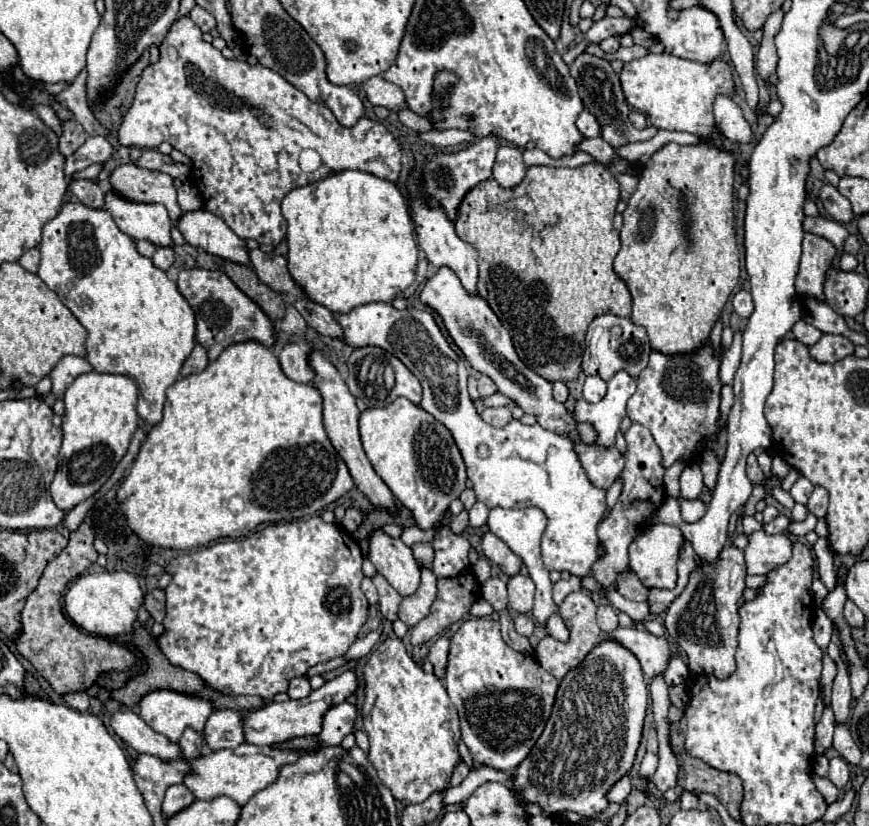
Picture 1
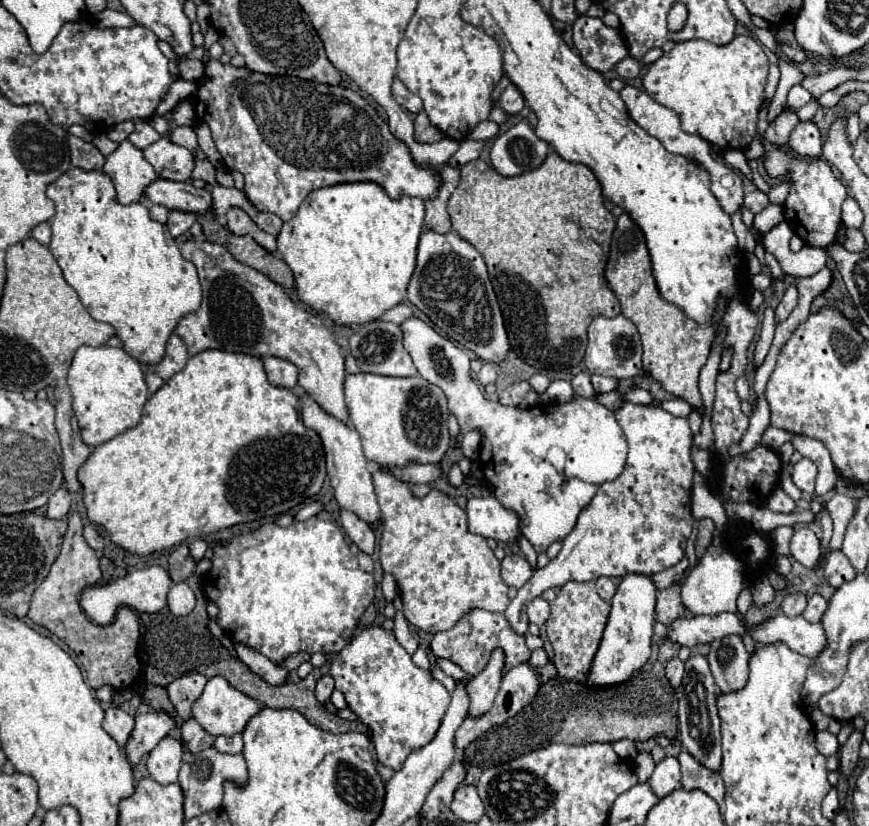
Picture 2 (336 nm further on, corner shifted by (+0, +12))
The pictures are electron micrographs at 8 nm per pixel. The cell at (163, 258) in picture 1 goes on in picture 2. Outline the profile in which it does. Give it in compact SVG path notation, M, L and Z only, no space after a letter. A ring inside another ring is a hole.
M173 209L173 211L169 213L169 219L167 219L169 233L171 233L173 237L179 237L179 235L183 235L185 231L189 231L191 225L193 225L197 219L199 219L197 213L187 213L187 211L177 211L177 209Z

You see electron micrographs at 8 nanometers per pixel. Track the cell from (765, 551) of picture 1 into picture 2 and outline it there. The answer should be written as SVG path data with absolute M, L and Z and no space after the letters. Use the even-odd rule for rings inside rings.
M797 527L791 539L791 555L805 567L815 567L821 557L821 541L809 527Z

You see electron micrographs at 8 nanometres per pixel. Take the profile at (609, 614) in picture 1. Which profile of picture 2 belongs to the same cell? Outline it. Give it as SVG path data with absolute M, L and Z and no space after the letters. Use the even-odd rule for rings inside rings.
M599 577L599 579L595 581L595 585L597 585L597 593L599 593L605 601L611 601L611 597L613 597L615 591L617 591L615 583L613 583L609 577Z

